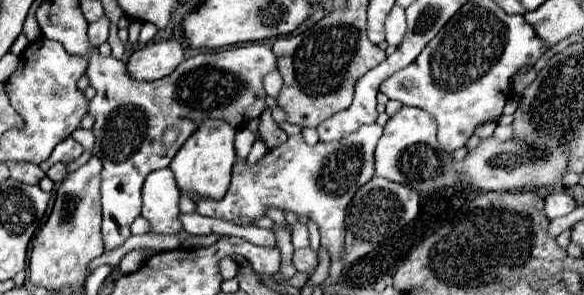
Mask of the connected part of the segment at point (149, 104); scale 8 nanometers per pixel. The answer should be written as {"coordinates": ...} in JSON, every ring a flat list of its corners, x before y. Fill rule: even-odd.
{"coordinates":[[244,44,244,46,234,46,226,50,216,50,216,52,202,52,196,54,188,60,184,60,170,76,154,80,154,82,138,82,132,80,126,74,126,66,120,60,114,60,112,56,102,58,98,50,92,50,88,56,88,78,90,86,96,88,96,96,90,100,90,114,94,116,94,126,92,132,96,136,94,144,94,154,102,160,104,170,102,170,102,234,104,234,104,248,114,250,122,246,128,236,130,236,130,224,134,222,136,216,140,216,142,200,140,200,140,190,146,180,146,176,154,170,166,168,170,160,176,156,180,146,196,132,196,128,212,118,212,120,226,120,234,130,242,130,250,120,258,118,266,110,266,92,264,92,264,76,272,70,276,70,276,56,274,50,268,44],[168,126,178,126,180,136,172,146,162,146,160,138,162,132]]}

